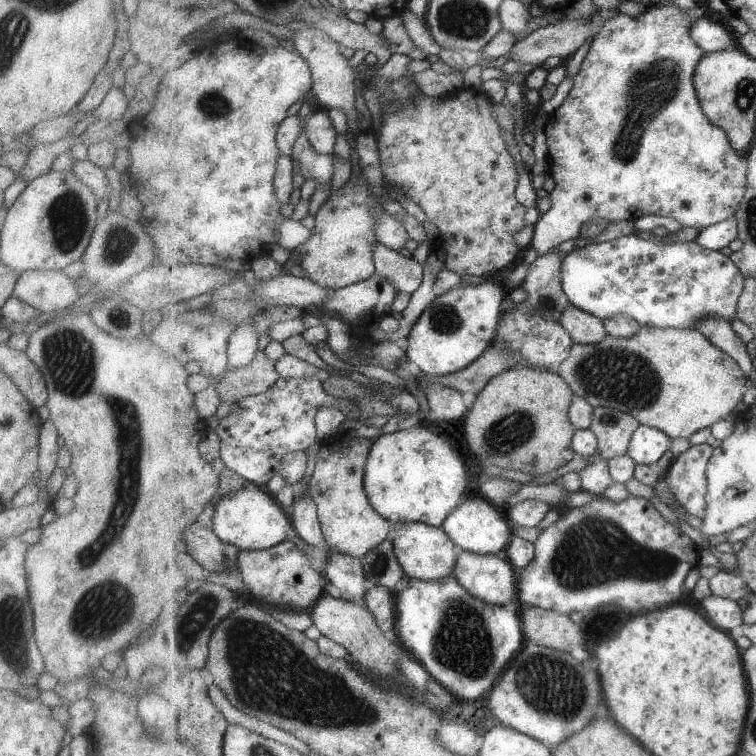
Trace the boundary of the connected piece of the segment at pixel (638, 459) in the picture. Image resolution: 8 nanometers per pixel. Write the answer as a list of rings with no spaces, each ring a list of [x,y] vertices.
[[[641,424],[631,440],[628,455],[638,465],[655,465],[671,448],[671,437],[657,428]]]

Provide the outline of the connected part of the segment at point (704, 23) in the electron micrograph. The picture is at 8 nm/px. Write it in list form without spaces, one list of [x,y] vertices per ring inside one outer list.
[[[704,15],[697,18],[695,24],[691,26],[691,36],[706,53],[739,47],[738,42],[735,42],[735,38],[733,38],[733,34],[721,22],[709,20]]]

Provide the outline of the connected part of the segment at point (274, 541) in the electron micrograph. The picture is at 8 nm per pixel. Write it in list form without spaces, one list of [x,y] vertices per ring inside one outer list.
[[[248,483],[239,490],[225,494],[225,498],[217,502],[215,513],[208,521],[224,543],[233,544],[240,551],[273,548],[287,540],[287,536],[289,538],[294,531],[289,511],[257,485]]]

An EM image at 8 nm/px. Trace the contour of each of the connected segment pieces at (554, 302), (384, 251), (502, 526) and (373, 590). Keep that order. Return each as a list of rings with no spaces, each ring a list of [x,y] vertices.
[[[554,249],[538,256],[530,264],[522,287],[527,293],[525,306],[529,306],[531,314],[541,314],[541,317],[535,317],[536,320],[554,319],[561,323],[563,312],[572,305],[562,285],[562,266],[567,255]]]
[[[381,243],[375,244],[373,254],[377,272],[385,276],[399,292],[412,295],[423,284],[424,264],[419,264],[412,256],[402,256]]]
[[[471,496],[449,514],[446,522],[443,522],[443,530],[453,539],[458,549],[475,552],[475,554],[497,554],[512,540],[511,528],[505,520],[505,516],[489,504],[485,496]]]
[[[370,586],[363,603],[371,609],[379,628],[388,635],[394,635],[398,618],[396,591],[385,586]]]

